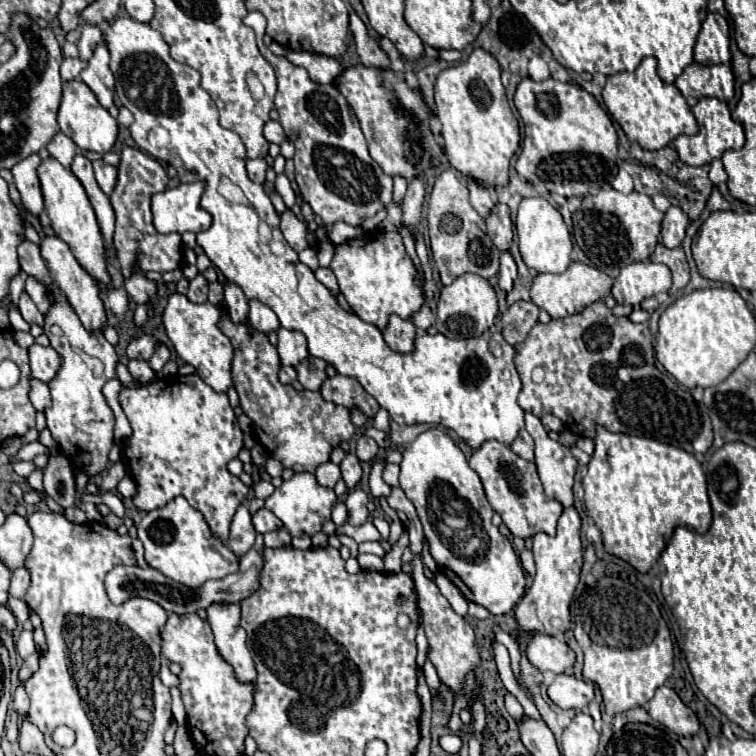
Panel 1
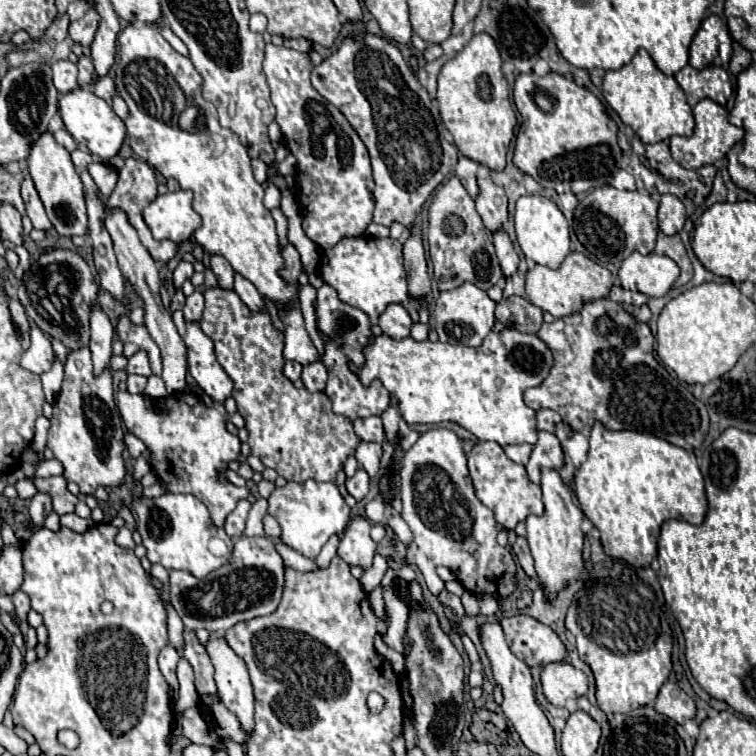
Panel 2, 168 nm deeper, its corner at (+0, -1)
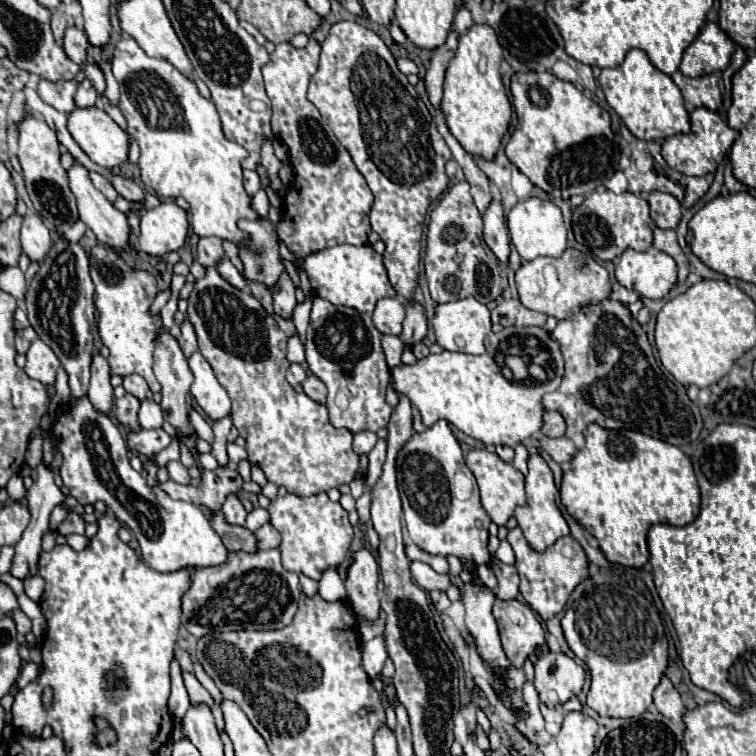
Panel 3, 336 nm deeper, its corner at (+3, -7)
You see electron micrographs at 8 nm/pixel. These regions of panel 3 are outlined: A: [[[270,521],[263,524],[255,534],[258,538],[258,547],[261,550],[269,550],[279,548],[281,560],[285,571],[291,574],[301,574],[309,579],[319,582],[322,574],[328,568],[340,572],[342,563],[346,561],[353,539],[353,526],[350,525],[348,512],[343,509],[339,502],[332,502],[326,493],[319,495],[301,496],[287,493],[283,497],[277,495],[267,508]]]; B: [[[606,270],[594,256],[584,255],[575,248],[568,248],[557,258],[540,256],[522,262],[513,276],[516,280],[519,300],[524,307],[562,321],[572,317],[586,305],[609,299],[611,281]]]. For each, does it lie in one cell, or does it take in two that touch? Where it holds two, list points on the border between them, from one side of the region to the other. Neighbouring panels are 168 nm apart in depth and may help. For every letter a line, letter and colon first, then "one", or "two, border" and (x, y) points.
A: two, border (270, 522), (279, 533), (279, 547)
B: one

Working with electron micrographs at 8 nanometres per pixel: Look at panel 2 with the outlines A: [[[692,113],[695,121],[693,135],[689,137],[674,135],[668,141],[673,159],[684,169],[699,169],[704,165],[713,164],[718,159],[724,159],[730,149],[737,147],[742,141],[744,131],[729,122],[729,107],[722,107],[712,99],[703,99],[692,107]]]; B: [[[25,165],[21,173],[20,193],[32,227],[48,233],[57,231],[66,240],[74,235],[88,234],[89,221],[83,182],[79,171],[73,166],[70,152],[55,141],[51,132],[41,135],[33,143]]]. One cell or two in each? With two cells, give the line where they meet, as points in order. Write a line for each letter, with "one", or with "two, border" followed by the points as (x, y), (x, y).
A: one
B: two, border (26, 166), (39, 198), (53, 230)

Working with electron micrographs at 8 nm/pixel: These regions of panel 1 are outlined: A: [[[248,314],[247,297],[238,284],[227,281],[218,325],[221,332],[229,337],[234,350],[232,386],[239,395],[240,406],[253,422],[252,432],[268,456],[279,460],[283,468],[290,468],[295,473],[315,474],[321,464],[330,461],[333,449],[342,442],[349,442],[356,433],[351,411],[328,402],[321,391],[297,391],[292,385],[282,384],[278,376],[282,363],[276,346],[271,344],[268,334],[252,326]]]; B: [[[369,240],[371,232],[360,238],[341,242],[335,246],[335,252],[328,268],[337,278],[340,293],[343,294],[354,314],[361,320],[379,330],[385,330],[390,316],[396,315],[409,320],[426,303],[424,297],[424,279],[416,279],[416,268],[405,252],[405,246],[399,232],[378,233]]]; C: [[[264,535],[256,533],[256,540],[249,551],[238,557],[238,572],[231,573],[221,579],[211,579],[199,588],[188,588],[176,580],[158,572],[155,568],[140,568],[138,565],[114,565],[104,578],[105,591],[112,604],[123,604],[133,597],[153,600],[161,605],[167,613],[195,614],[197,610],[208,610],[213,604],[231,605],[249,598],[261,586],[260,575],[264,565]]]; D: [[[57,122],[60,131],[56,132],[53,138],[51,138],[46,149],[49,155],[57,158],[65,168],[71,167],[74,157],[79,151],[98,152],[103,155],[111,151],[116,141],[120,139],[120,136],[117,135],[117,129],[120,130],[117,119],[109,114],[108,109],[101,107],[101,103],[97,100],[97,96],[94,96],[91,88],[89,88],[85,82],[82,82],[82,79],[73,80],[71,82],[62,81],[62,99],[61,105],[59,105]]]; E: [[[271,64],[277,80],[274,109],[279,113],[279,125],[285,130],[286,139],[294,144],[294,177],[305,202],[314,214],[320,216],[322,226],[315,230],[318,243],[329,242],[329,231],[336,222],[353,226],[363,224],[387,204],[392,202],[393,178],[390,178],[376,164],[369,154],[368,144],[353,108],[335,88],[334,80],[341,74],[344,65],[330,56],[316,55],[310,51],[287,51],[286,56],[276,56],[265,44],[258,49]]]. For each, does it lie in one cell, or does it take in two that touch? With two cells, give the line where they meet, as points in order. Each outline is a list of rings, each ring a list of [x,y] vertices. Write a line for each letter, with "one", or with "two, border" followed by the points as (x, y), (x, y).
A: two, border (223, 307), (233, 322), (248, 321)
B: one
C: one
D: two, border (59, 131), (62, 131), (79, 150)
E: two, border (286, 56), (290, 62), (301, 65), (308, 73), (308, 76), (314, 81), (333, 83)

